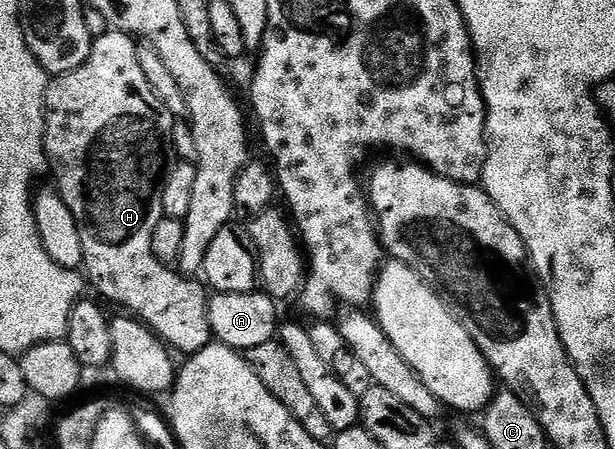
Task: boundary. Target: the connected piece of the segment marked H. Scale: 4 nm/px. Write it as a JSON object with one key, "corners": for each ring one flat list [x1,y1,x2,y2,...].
{"corners":[[108,31,105,35,92,40,89,59,85,59,85,63,81,63,81,67,77,67,68,73,52,76,48,80,45,99,43,100,43,152,47,155,49,173,55,176,54,188,69,207,69,211,77,223,77,235,81,235,81,251,83,252,82,268,87,269,87,273,85,272,86,280,90,284,91,281,95,284,95,289,100,293,100,295,98,294,100,298,108,297,113,304,120,305,123,308,120,310,126,311,132,318,142,321,164,345,172,350,180,349,183,355,190,355,200,353,205,346,212,344,213,341,209,319,207,318,209,293,202,284,199,284,200,286,194,285,191,282,194,280,188,279,174,268,163,265,153,255,153,227,157,227,159,220,164,217,163,208,161,207,161,191,163,190,163,178,169,168,167,148,169,150,172,148,172,132,177,121,153,91,149,79,145,79,145,71,141,71,141,63,139,62,139,51,140,46,137,44,136,38,131,37,128,33]]}

